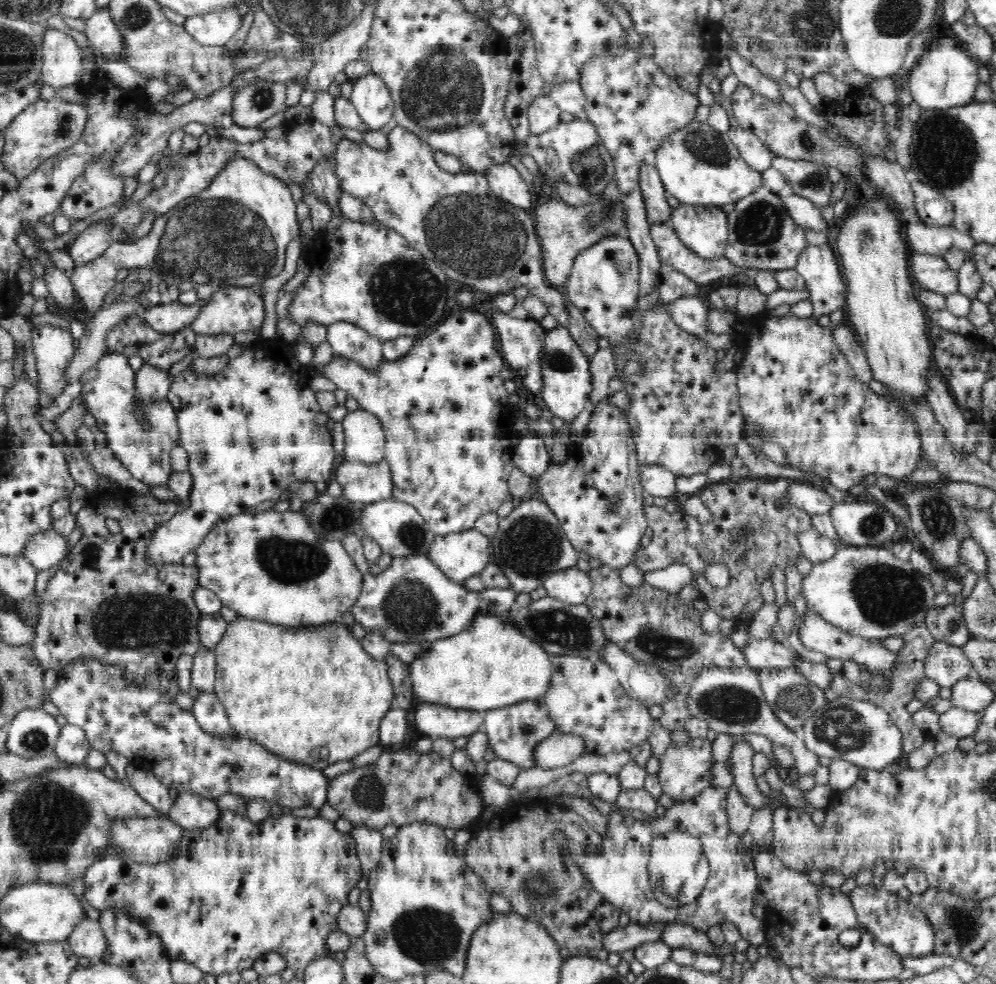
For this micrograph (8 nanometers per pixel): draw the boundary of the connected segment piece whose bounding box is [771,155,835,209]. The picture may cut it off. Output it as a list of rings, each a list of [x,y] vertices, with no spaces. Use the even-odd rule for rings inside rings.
[[[775,155],[772,168],[784,175],[787,186],[802,198],[811,200],[817,207],[825,209],[830,206],[830,196],[834,185],[828,179],[828,167],[804,159],[784,158]]]

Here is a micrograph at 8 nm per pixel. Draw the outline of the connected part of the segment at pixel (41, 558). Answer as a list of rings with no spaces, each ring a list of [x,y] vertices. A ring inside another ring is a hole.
[[[54,530],[36,534],[24,548],[24,558],[38,570],[48,570],[68,556],[68,539]]]

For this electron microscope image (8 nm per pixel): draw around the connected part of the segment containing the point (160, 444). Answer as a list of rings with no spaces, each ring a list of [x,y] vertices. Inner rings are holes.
[[[106,353],[98,361],[96,366],[87,370],[79,378],[82,383],[82,395],[86,406],[96,418],[95,429],[100,429],[106,433],[107,447],[113,451],[113,454],[118,458],[118,461],[132,474],[132,476],[144,483],[145,485],[157,487],[167,486],[172,474],[175,471],[171,466],[171,453],[174,448],[179,447],[180,427],[178,427],[178,419],[176,419],[176,409],[166,399],[153,400],[144,403],[141,406],[143,419],[140,421],[134,413],[134,404],[136,404],[136,372],[132,370],[128,363],[128,358],[123,354]]]

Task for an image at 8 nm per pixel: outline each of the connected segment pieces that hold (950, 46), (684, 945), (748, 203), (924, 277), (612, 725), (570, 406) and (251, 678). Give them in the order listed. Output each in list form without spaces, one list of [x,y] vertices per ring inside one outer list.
[[[943,37],[928,39],[924,54],[909,73],[908,88],[913,100],[923,111],[946,111],[974,102],[974,92],[978,86],[980,64],[972,59],[966,50],[956,46],[954,39]]]
[[[664,922],[665,930],[661,942],[674,948],[692,950],[694,953],[704,953],[714,957],[723,957],[735,953],[731,946],[715,946],[705,932],[696,931],[694,928],[676,922]]]
[[[760,187],[747,197],[735,202],[728,219],[728,238],[725,258],[744,270],[788,270],[795,268],[800,254],[808,246],[806,230],[788,214],[778,194]]]
[[[912,253],[909,271],[915,283],[944,296],[958,291],[958,273],[948,267],[943,257]]]
[[[560,654],[560,656],[552,655],[552,665],[554,665],[554,676],[548,686],[548,692],[542,698],[536,698],[534,703],[546,705],[550,718],[556,725],[556,732],[580,736],[586,745],[584,750],[586,753],[610,754],[647,746],[648,738],[652,734],[652,725],[656,719],[649,713],[649,707],[642,706],[640,702],[626,694],[608,663],[602,658]]]
[[[557,325],[547,331],[541,352],[541,373],[543,376],[542,400],[549,410],[564,421],[572,421],[588,402],[593,389],[589,359],[569,334],[569,327]]]
[[[238,616],[235,621],[228,622],[226,632],[222,640],[214,648],[216,655],[215,692],[219,701],[228,715],[231,728],[240,738],[247,738],[267,748],[268,751],[292,762],[298,762],[304,766],[310,766],[316,770],[324,770],[326,766],[349,760],[358,754],[362,754],[371,746],[379,745],[379,729],[384,714],[393,708],[394,687],[387,673],[387,664],[382,660],[372,658],[357,638],[352,636],[348,627],[341,621],[326,623],[323,625],[300,626],[300,628],[286,628],[285,626],[273,625],[266,621]]]

